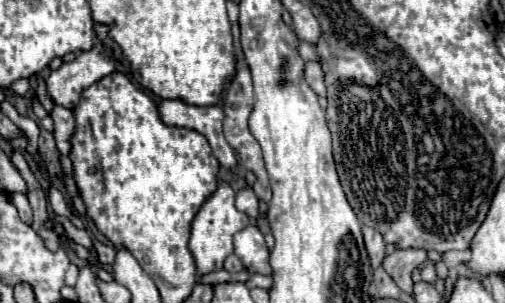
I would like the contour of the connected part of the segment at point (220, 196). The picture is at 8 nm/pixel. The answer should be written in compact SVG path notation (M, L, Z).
M220 183L216 193L200 207L200 211L196 213L196 217L192 221L192 235L190 235L188 247L196 259L196 269L198 269L200 277L222 269L224 259L234 251L234 245L232 245L234 233L242 231L246 225L248 225L248 217L240 215L240 211L236 211L236 207L234 207L232 187L228 183Z

